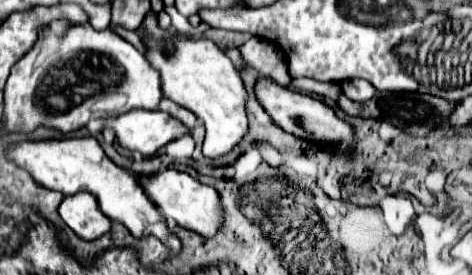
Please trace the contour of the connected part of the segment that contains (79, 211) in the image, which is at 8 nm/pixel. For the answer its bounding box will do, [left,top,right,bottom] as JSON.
[58,192,110,240]

